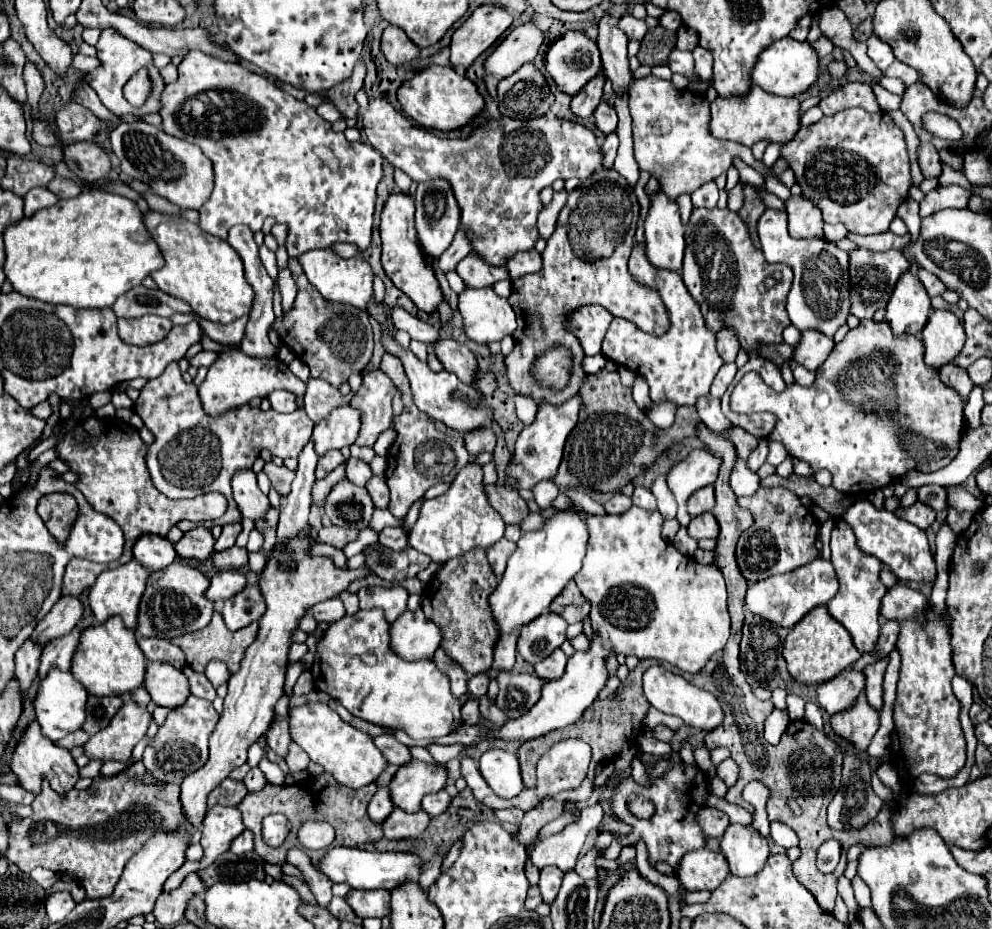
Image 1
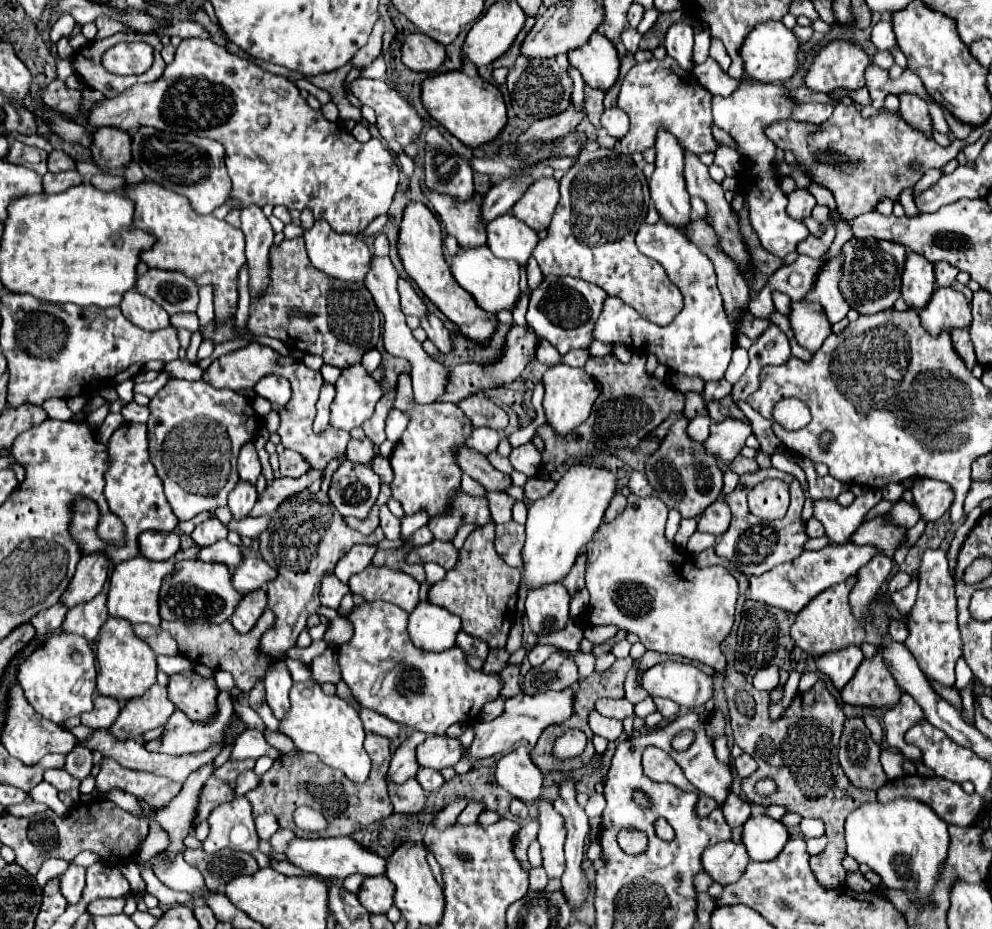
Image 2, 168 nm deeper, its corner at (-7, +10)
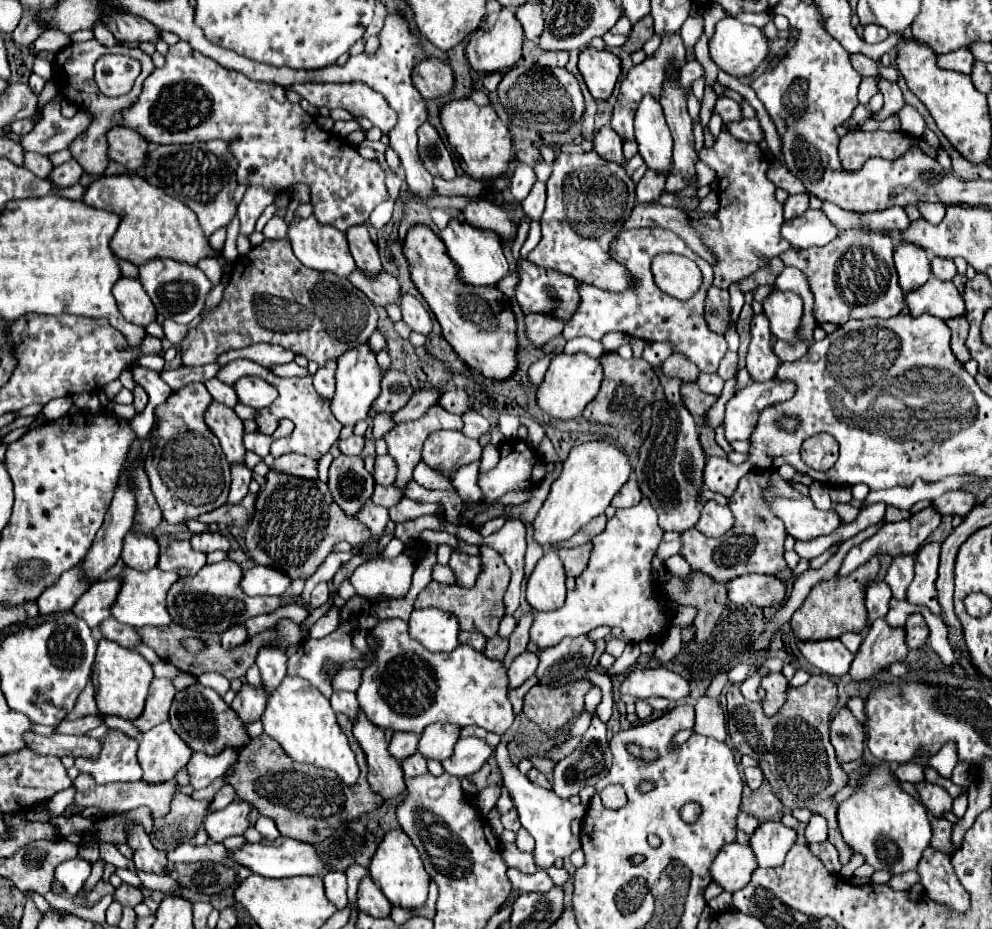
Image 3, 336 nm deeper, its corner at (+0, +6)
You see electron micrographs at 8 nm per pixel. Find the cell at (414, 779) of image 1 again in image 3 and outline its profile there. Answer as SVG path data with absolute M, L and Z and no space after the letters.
M433 723L425 727L423 737L419 741L419 753L425 759L435 759L435 761L449 759L459 739L459 731L461 729L457 725L443 725L443 723Z

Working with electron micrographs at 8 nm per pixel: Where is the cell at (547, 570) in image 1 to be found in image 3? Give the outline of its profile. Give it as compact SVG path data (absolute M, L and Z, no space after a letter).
M605 441L573 447L569 457L563 461L561 475L553 481L547 499L533 521L533 539L545 549L571 539L583 525L587 525L611 505L611 499L629 479L629 473L629 457Z

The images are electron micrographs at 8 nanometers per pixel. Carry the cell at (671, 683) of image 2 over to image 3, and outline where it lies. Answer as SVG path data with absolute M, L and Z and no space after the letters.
M647 667L629 673L629 677L621 683L621 693L635 695L639 699L663 697L669 701L681 701L691 693L691 685L667 667Z

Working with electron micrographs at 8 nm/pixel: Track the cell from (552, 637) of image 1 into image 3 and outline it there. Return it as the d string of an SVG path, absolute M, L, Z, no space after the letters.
M547 551L527 581L527 603L535 613L555 611L565 601L565 569L557 551Z

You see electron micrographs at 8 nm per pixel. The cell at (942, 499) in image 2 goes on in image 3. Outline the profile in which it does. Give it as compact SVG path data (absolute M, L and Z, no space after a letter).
M945 491L941 497L931 501L931 507L939 511L939 515L961 515L965 517L975 505L975 497L965 491Z

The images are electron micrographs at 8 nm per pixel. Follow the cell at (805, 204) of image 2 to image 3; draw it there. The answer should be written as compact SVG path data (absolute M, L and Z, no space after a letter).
M789 195L789 199L783 203L783 217L793 219L803 215L809 209L809 195Z

